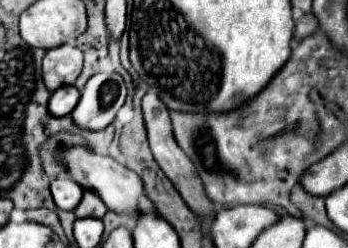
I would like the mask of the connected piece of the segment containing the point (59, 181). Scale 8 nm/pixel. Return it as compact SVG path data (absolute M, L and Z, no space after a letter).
M62 176L62 178L56 178L50 182L50 190L52 190L52 196L54 196L54 202L58 208L62 210L74 210L78 206L78 202L82 200L82 186L78 186L72 178L68 176Z

